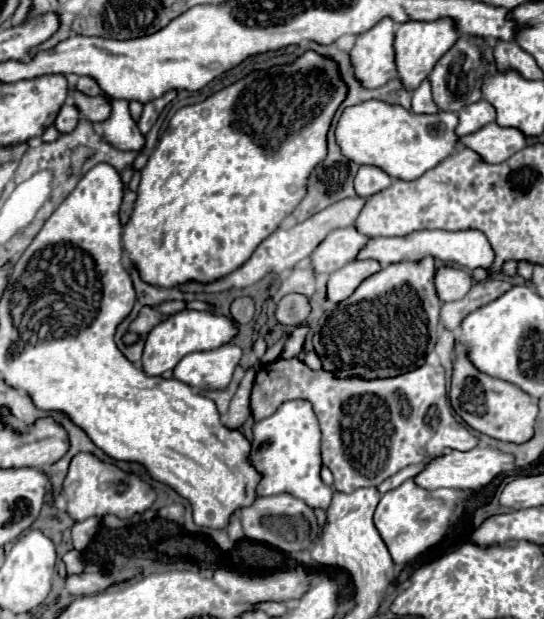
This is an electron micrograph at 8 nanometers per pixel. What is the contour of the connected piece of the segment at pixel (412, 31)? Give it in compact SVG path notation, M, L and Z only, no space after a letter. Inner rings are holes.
M448 16L430 20L430 22L418 22L418 20L408 20L398 24L396 30L396 66L398 66L398 76L402 78L406 88L416 88L434 68L434 64L456 44L460 38L456 30L456 22Z

